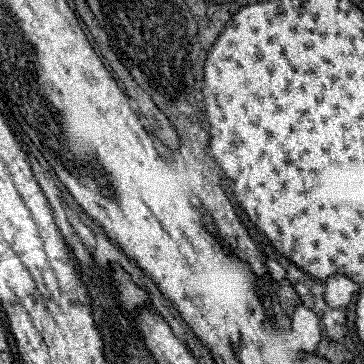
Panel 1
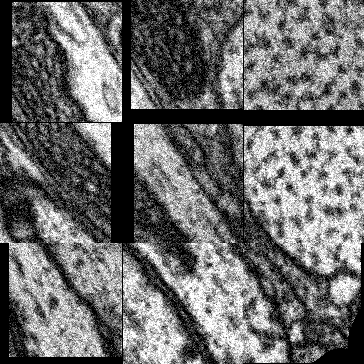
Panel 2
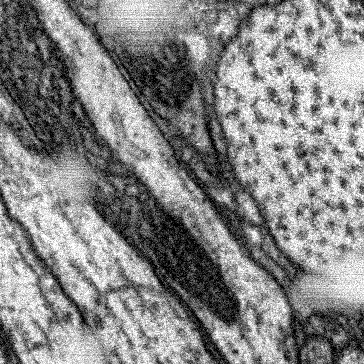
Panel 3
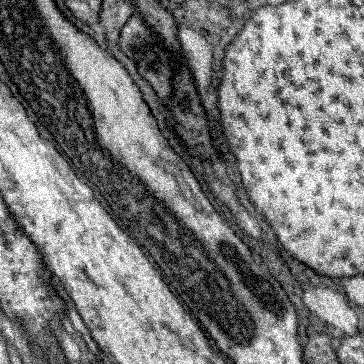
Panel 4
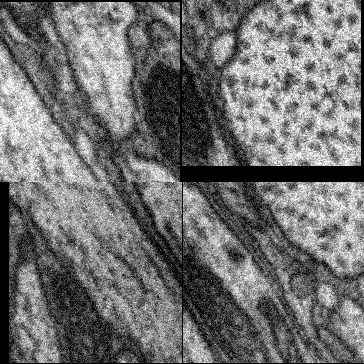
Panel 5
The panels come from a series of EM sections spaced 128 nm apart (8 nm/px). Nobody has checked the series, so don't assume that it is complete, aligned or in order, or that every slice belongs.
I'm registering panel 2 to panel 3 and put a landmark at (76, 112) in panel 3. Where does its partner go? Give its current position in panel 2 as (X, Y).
(87, 114)

